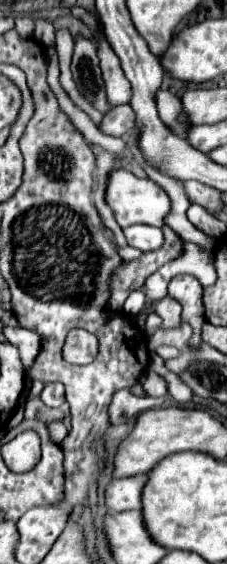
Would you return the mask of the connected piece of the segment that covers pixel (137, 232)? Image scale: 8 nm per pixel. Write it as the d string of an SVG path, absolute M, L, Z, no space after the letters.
M135 224L123 228L123 234L127 238L127 244L133 248L139 248L141 252L157 250L163 246L163 232L161 228L145 226L145 224Z

